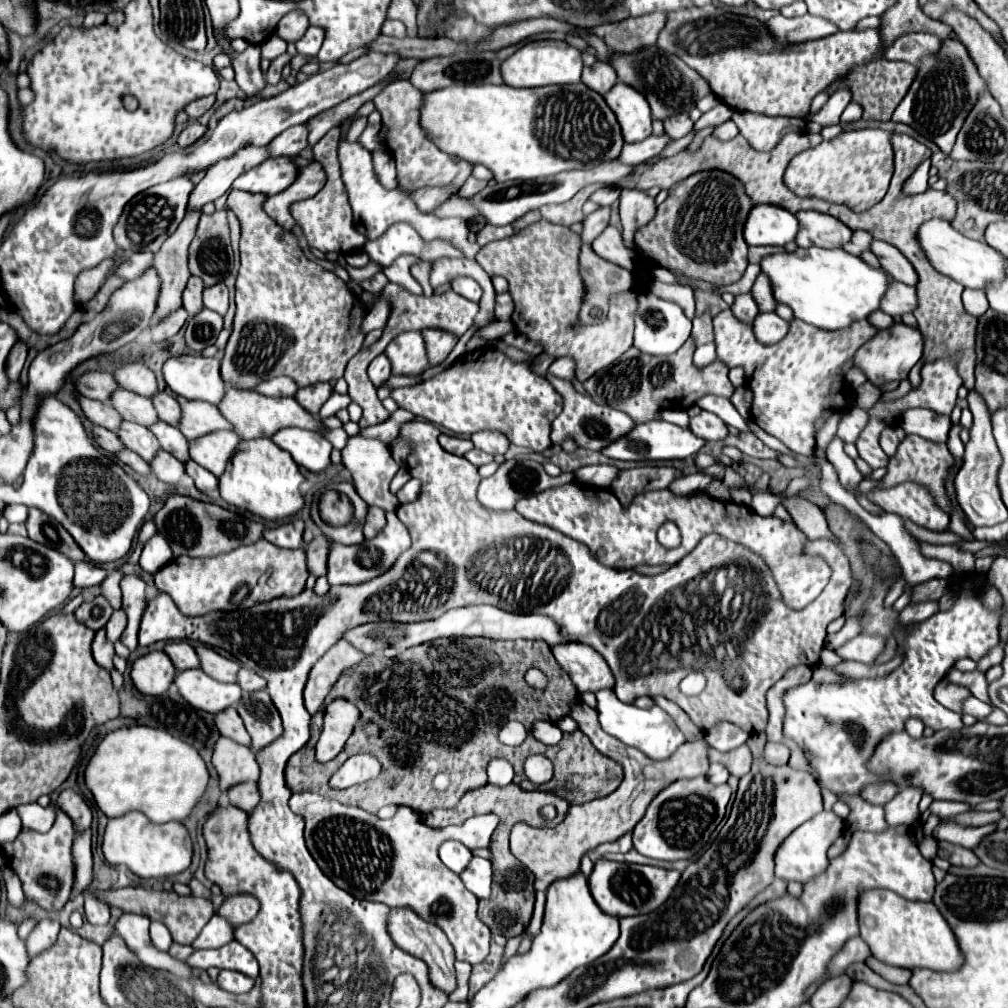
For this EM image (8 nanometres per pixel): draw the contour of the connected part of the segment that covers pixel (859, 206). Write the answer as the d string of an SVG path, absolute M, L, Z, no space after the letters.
M878 128L842 132L834 140L824 140L820 146L792 158L784 174L784 182L798 196L822 198L834 204L844 204L854 212L864 212L878 204L888 190L894 172L894 152L890 132Z

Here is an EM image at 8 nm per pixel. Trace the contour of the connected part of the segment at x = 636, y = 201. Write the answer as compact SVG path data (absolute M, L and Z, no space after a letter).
M622 190L620 218L622 218L622 238L626 248L634 246L636 230L646 226L654 216L656 216L654 198L646 196L642 190Z

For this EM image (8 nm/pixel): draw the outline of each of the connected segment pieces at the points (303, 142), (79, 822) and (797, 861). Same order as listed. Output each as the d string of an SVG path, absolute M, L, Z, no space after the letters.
M308 124L288 128L284 136L276 136L270 144L272 156L298 156L308 146Z
M72 790L60 792L56 804L60 806L60 810L64 810L72 818L76 832L84 832L84 830L90 828L92 812L90 812L90 808L84 804L84 800L76 792L72 792Z
M820 812L814 818L810 818L808 822L804 822L802 826L798 826L776 850L774 854L774 874L786 882L790 880L798 880L802 884L806 884L808 880L812 880L812 876L818 876L820 872L824 872L824 868L828 866L828 858L826 852L832 846L832 842L842 836L844 830L844 820L838 818L834 812Z

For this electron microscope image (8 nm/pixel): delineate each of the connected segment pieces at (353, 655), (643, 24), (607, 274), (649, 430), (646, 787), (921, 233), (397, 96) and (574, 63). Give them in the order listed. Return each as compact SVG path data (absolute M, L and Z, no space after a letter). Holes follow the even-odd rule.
M340 640L336 642L324 658L320 658L314 668L308 674L308 682L304 686L304 706L310 714L316 714L322 704L326 694L330 692L332 684L338 680L340 672L344 672L350 666L360 664L366 656L362 652L356 652L348 642Z
M646 14L642 18L628 18L622 22L586 28L586 32L602 38L612 52L632 54L656 44L656 36L664 26L664 20L666 14Z
M592 244L582 248L580 264L588 288L584 306L580 310L580 324L602 322L608 314L608 296L612 292L622 292L634 286L632 272L598 256L592 250Z
M652 420L652 422L634 426L632 432L628 432L620 440L614 440L606 448L602 448L602 454L612 460L674 460L674 458L690 458L702 446L704 446L704 440L694 436L692 430L684 430L664 420Z
M584 702L572 704L568 716L572 716L576 720L578 730L584 732L590 738L590 742L604 756L616 760L624 768L624 780L612 794L608 794L604 798L598 798L598 800L592 800L592 802L586 802L580 806L570 806L566 818L556 828L532 828L528 824L516 824L512 828L512 836L510 836L512 854L534 874L536 891L546 891L546 888L556 878L564 878L564 876L578 872L580 858L588 850L592 850L604 842L614 842L620 836L624 836L626 832L630 832L640 822L648 804L656 798L656 794L662 790L662 786L668 786L680 778L706 776L706 772L708 772L706 740L686 742L678 748L678 752L672 758L668 758L664 762L656 762L656 760L650 760L648 756L644 756L640 750L636 750L632 746L624 746L614 736L606 734L600 728L598 720L594 718L596 712L592 708L588 708ZM586 716L592 716L592 718L588 720Z
M926 220L920 224L916 238L932 268L956 280L964 288L984 288L988 280L1004 280L1004 256L1000 256L1000 252L990 248L986 242L966 238L954 230L948 220Z
M396 80L388 84L376 98L376 110L382 114L382 122L386 126L386 148L396 160L398 170L398 188L404 192L416 192L426 186L456 186L460 190L466 182L466 178L472 174L472 164L464 162L456 156L450 156L436 148L426 136L424 130L418 126L418 110L424 100L424 94L420 90L412 88L408 80Z
M534 40L524 44L512 56L508 56L500 64L504 84L512 88L532 88L532 86L548 86L548 84L574 84L580 82L582 72L582 54L562 42L562 40Z

